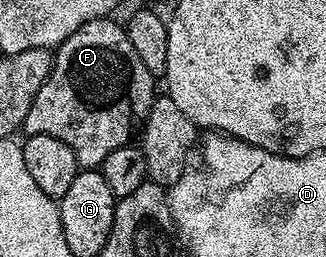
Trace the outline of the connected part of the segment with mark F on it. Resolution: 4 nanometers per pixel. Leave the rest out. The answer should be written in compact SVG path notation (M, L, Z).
M114 18L94 19L77 33L73 33L65 42L60 43L53 55L51 72L41 85L41 93L33 97L33 105L29 105L29 113L21 128L24 136L48 135L57 137L57 141L65 141L69 149L73 149L75 160L80 168L102 168L105 157L113 153L113 149L121 149L132 142L131 134L146 119L153 101L157 98L155 91L156 76L145 69L141 57L133 50L122 22L114 23Z

